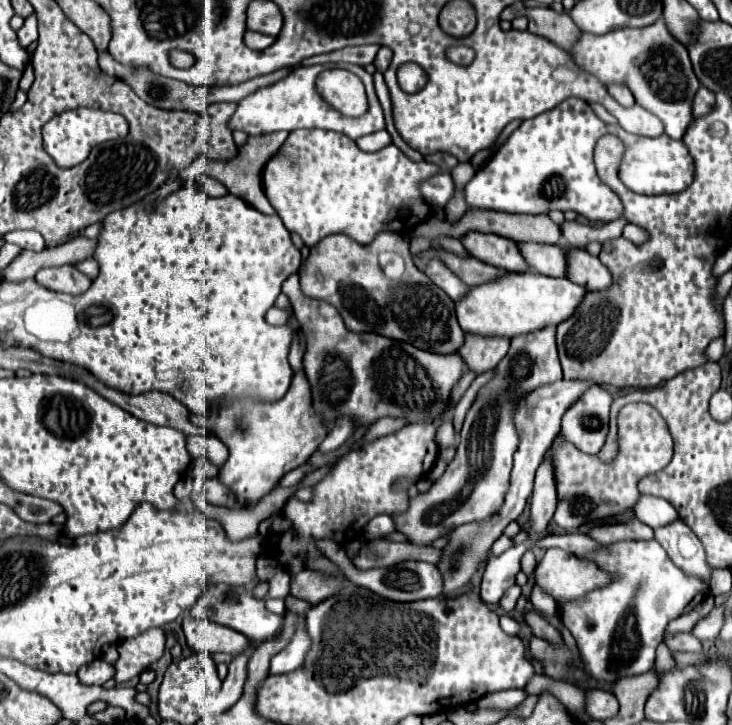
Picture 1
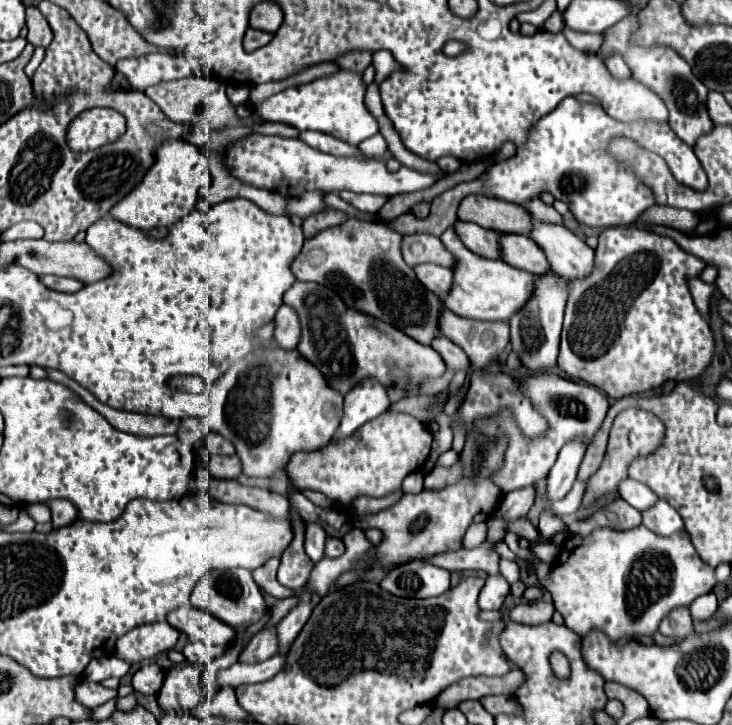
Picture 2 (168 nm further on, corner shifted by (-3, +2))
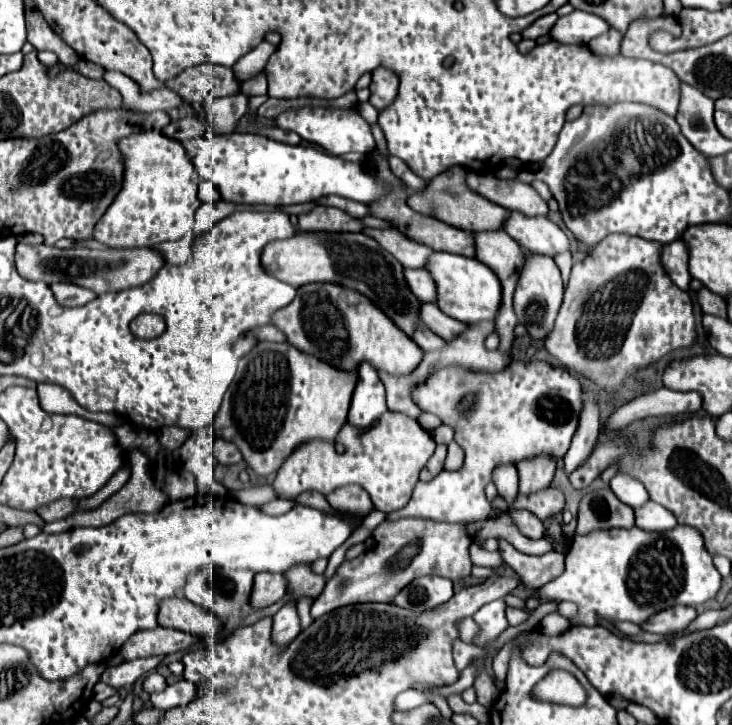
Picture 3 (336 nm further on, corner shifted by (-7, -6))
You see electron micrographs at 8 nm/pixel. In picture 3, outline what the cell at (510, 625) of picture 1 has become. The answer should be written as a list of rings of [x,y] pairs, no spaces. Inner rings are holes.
[[[467,618],[463,624],[459,624],[459,630],[461,630],[461,640],[463,642],[471,642],[479,634],[479,626],[473,618]]]

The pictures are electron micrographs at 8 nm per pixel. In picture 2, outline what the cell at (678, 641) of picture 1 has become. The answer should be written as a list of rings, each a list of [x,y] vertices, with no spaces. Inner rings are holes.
[[[675,608],[675,612],[669,612],[661,624],[659,624],[659,632],[677,640],[683,640],[687,636],[693,634],[693,622],[691,622],[691,614],[689,608]]]

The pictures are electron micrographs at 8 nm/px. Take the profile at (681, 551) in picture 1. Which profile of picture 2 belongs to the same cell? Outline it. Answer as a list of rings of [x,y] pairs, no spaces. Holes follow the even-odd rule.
[[[657,500],[655,508],[641,512],[641,516],[643,516],[643,526],[653,530],[655,534],[671,536],[671,534],[683,530],[683,520],[681,520],[679,512],[675,512],[675,508],[671,508],[663,500]]]

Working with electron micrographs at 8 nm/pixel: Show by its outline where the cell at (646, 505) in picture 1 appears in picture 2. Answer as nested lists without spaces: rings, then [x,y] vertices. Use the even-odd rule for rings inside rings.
[[[623,480],[623,484],[619,484],[619,496],[629,502],[633,508],[637,508],[639,512],[651,508],[657,500],[657,496],[645,486],[645,484],[639,484],[637,480]]]

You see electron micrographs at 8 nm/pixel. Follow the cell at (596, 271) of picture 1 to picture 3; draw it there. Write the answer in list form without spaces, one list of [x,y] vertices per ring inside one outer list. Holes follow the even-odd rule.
[[[511,212],[511,216],[507,218],[507,228],[503,230],[511,234],[523,250],[535,254],[553,258],[555,254],[569,250],[569,238],[565,236],[565,232],[555,222],[543,216],[527,218],[521,212]]]

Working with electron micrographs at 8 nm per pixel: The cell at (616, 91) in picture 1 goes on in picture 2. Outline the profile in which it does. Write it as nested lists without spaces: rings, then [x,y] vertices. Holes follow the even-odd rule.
[[[613,52],[605,58],[605,64],[609,68],[609,72],[615,76],[615,78],[627,78],[627,74],[631,74],[631,70],[627,68],[627,64],[623,62],[623,58],[619,56],[619,52]]]

